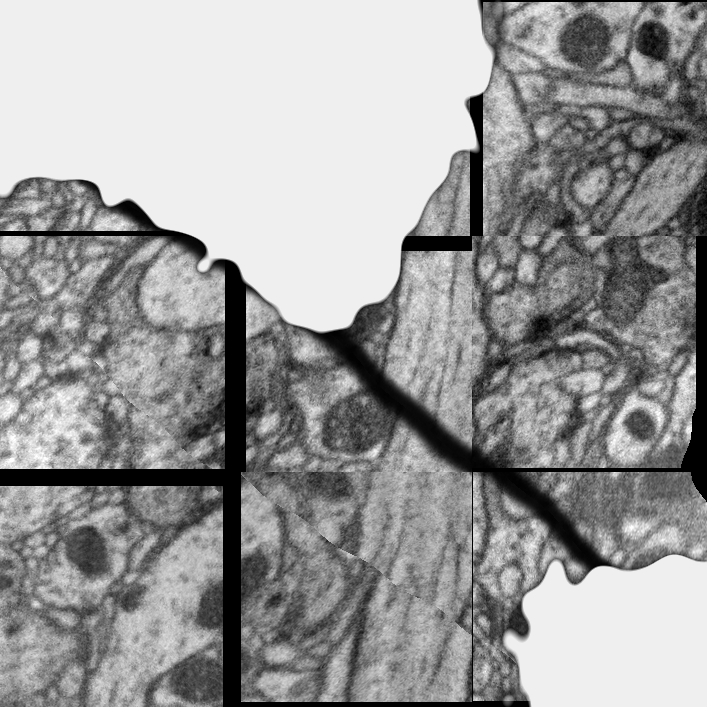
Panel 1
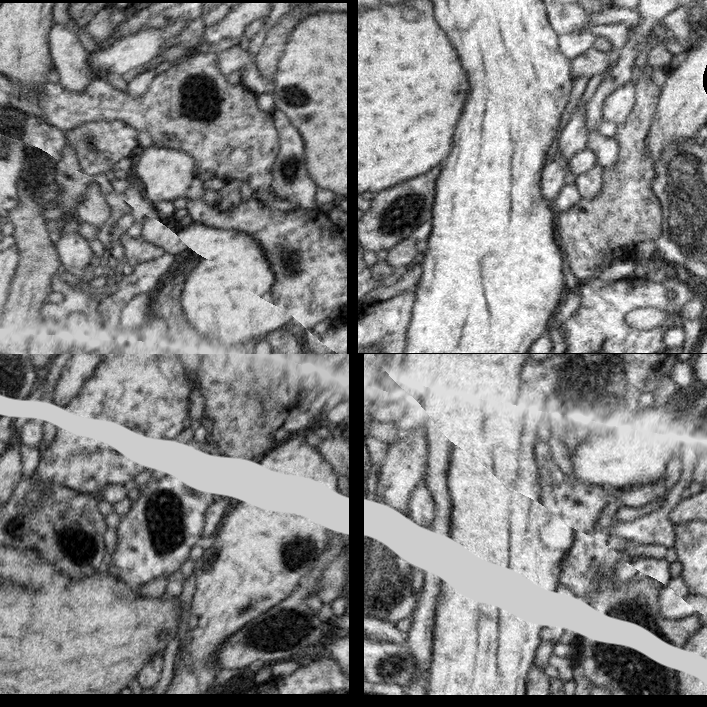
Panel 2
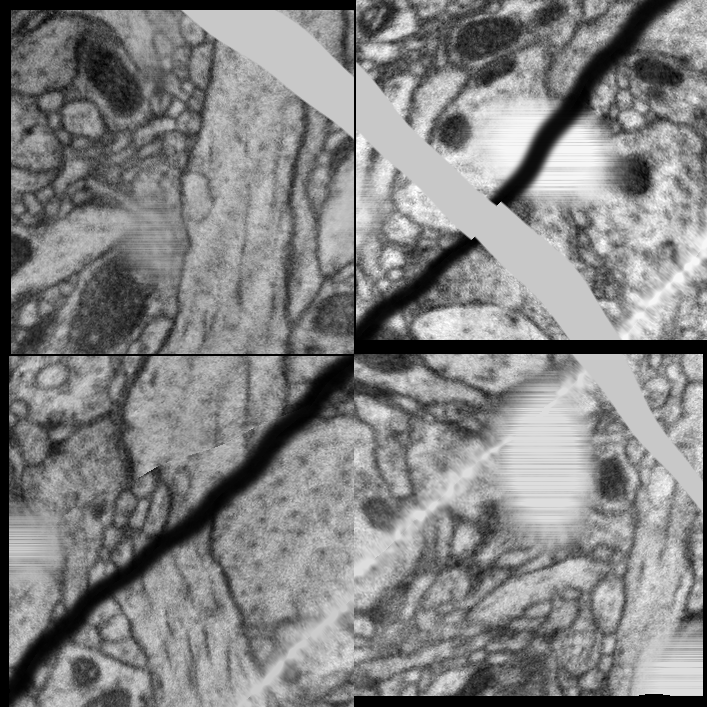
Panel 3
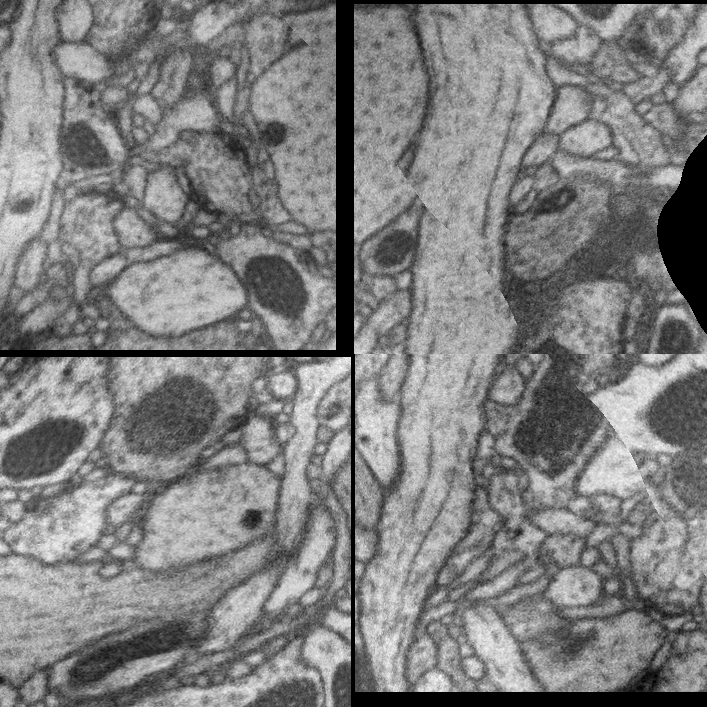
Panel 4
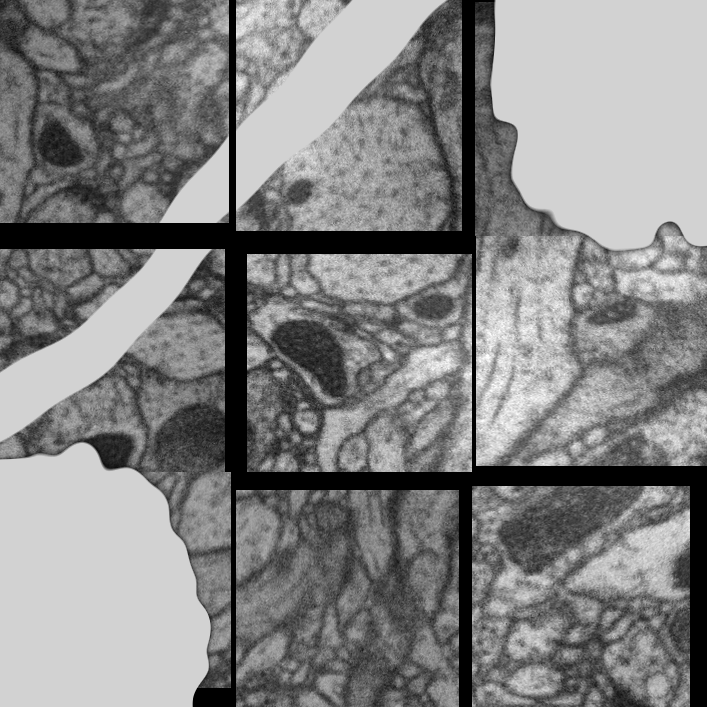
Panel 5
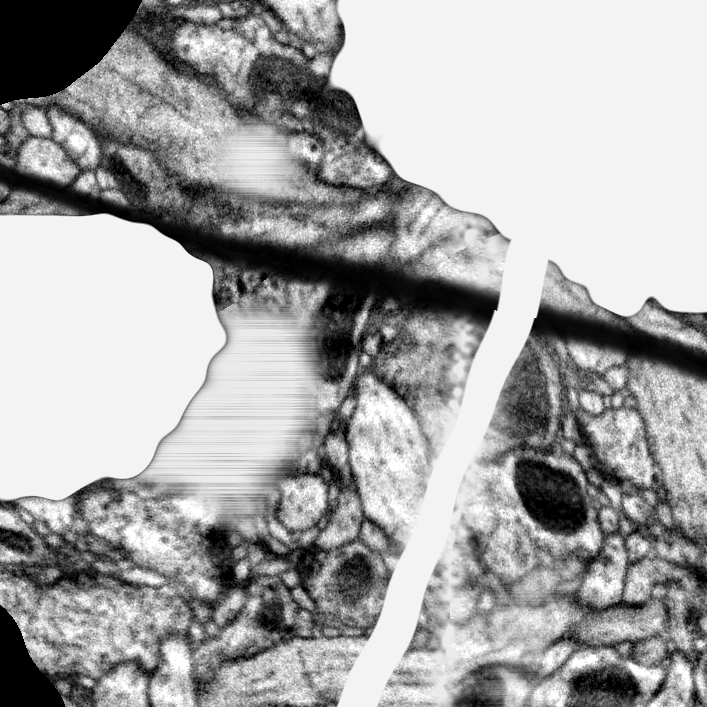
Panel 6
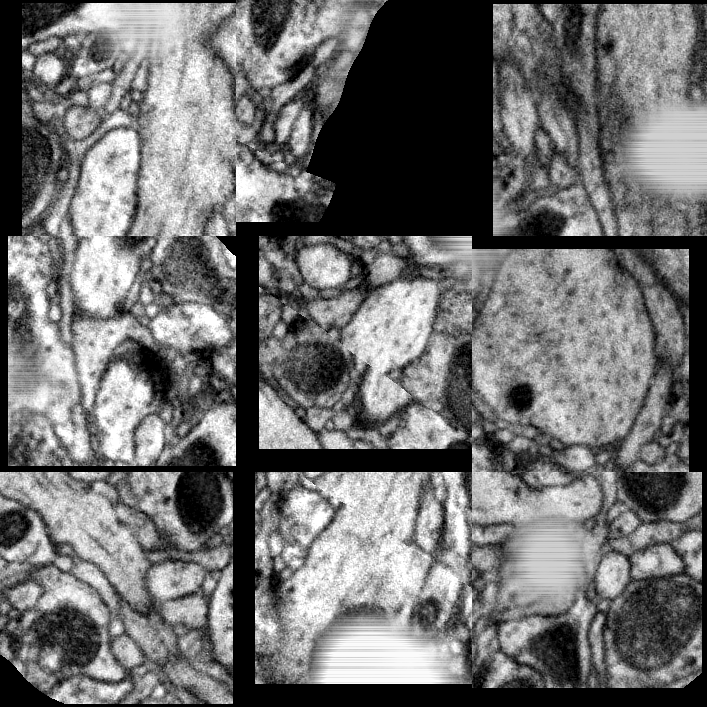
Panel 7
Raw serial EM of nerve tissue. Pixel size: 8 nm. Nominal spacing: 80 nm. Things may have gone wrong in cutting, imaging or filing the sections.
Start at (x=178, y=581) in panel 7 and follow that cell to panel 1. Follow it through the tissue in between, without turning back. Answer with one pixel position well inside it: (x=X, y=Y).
(x=0, y=412)

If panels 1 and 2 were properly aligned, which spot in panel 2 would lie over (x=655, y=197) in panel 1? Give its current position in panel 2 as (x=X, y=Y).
(x=679, y=109)

